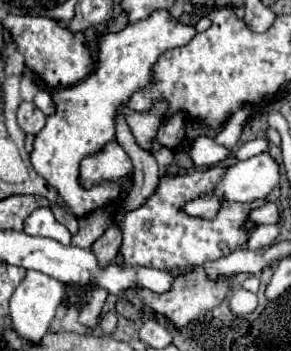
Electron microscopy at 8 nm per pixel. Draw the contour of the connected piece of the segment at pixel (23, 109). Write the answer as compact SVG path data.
M22 102L18 108L18 124L24 134L38 134L46 124L46 116L32 102Z

